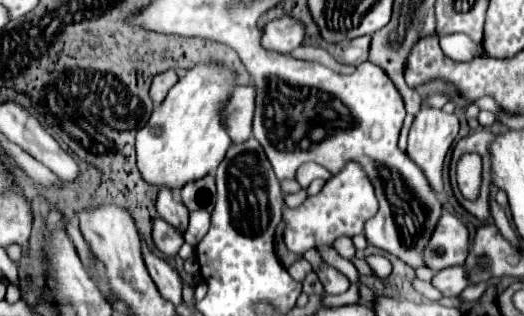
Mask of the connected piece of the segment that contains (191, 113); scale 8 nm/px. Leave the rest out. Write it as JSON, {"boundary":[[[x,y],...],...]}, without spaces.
{"boundary":[[[201,62],[169,90],[163,104],[153,110],[149,122],[137,132],[137,168],[147,184],[179,192],[183,184],[217,170],[219,160],[231,146],[231,138],[221,126],[221,110],[235,86],[233,78],[233,72],[213,62]]]}

